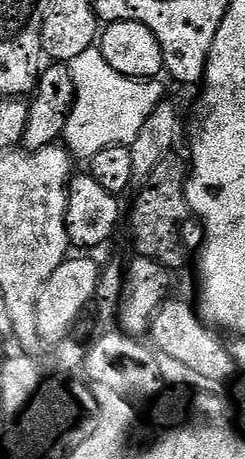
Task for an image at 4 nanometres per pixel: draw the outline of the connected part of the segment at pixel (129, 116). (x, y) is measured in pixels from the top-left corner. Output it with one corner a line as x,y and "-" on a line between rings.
97,47
83,51
83,55
79,55
71,62
69,70
77,84
77,98
73,104
71,115
67,119
63,144
70,154
77,159
93,157
99,151
112,145
132,145
148,117
163,100
160,80
119,75
119,71
115,71
111,67
111,63
107,63
107,59
103,59
100,48

